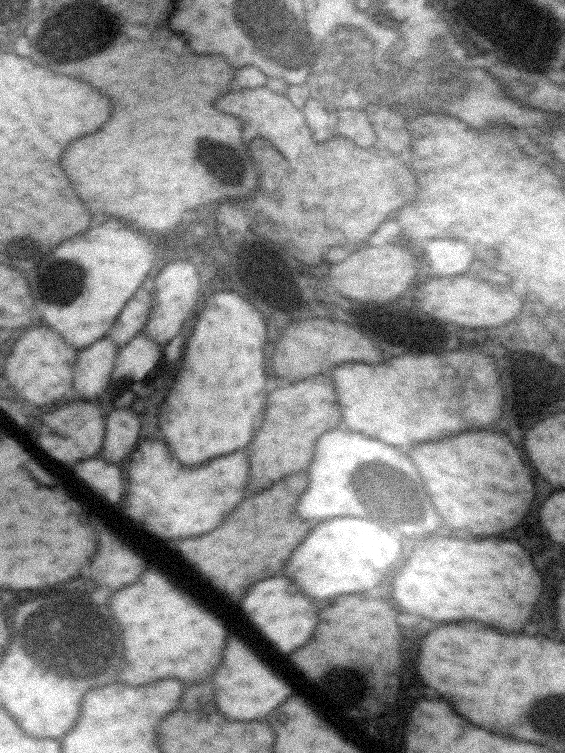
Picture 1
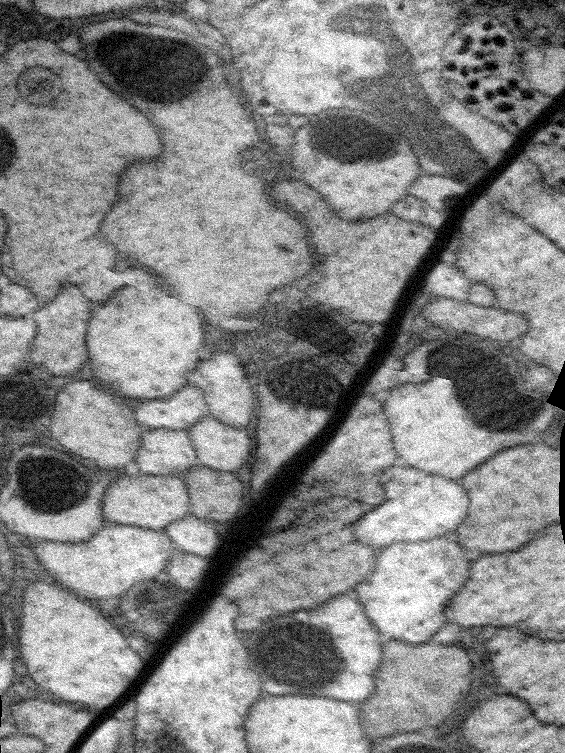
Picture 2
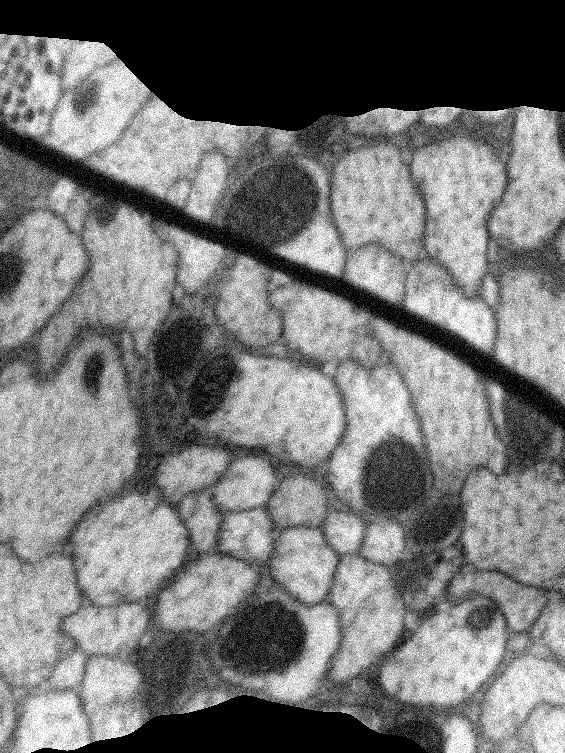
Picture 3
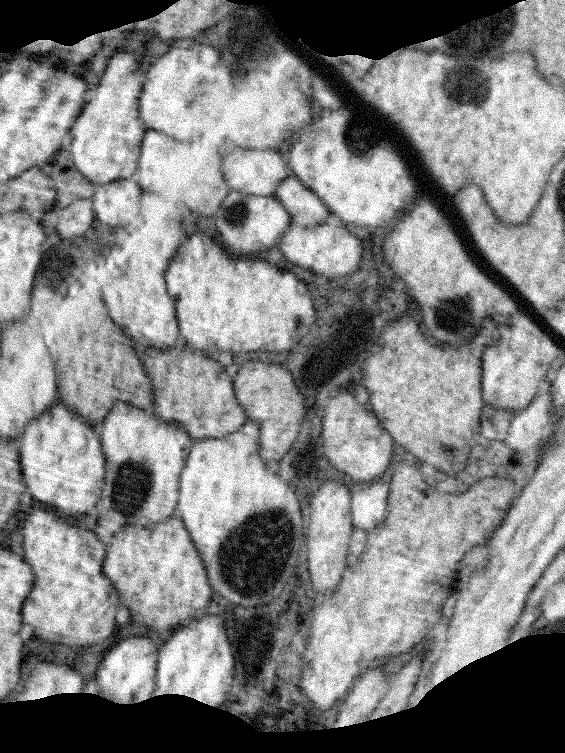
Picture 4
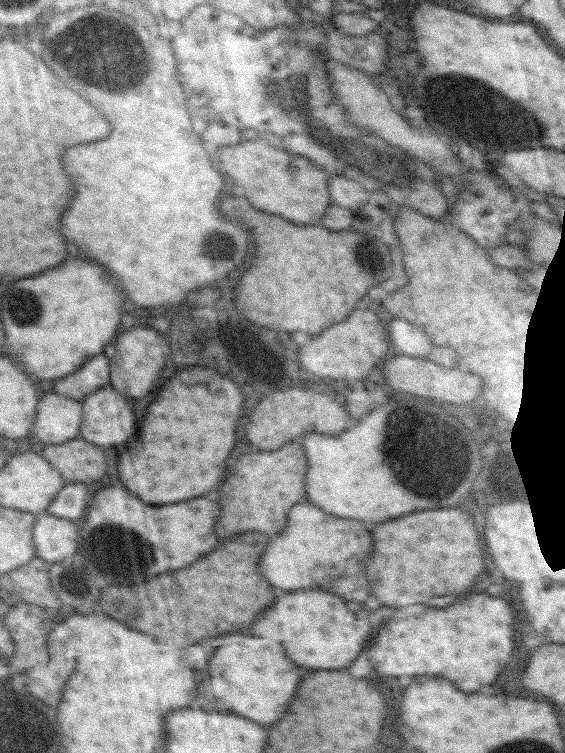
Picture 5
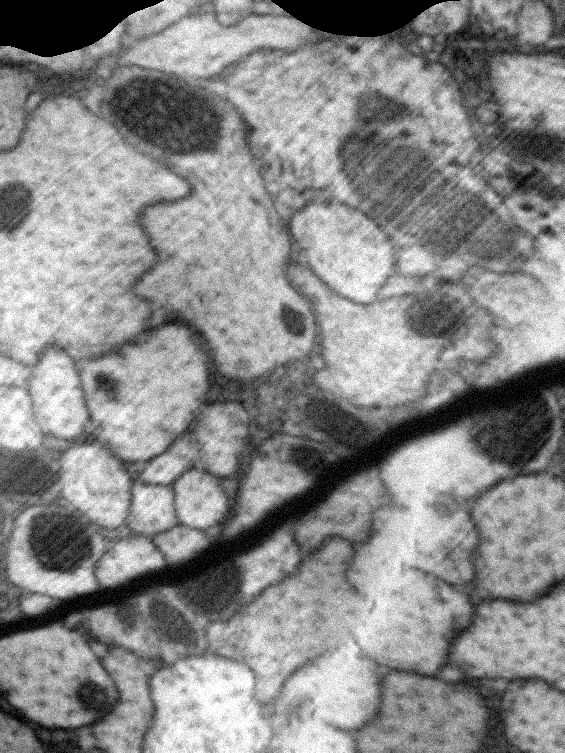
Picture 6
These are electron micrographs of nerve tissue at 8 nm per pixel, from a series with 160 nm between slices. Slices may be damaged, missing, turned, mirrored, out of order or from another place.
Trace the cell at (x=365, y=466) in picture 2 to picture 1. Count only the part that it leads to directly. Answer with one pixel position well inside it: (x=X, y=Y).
(x=317, y=405)

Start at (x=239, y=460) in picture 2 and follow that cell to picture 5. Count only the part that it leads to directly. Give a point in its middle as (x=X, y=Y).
(x=108, y=420)

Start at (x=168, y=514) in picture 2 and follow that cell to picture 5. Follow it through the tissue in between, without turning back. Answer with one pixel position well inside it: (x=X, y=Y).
(x=28, y=484)

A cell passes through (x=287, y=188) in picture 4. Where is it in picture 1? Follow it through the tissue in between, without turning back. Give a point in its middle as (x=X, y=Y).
(x=137, y=312)

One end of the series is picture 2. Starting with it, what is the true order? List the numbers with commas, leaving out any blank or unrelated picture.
2, 3, 6, 5, 4, 1

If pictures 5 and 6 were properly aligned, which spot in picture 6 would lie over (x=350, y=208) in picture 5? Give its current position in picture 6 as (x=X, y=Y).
(x=396, y=267)

